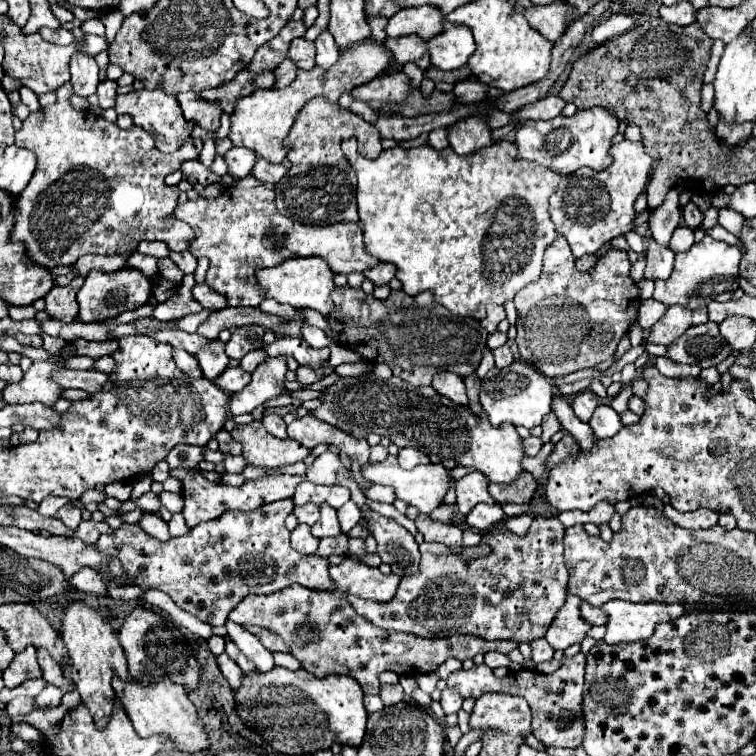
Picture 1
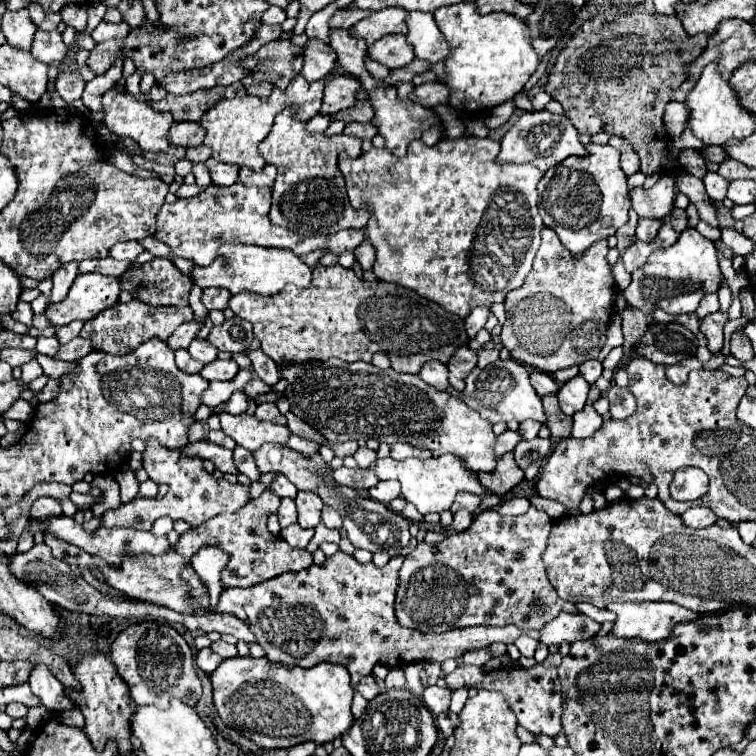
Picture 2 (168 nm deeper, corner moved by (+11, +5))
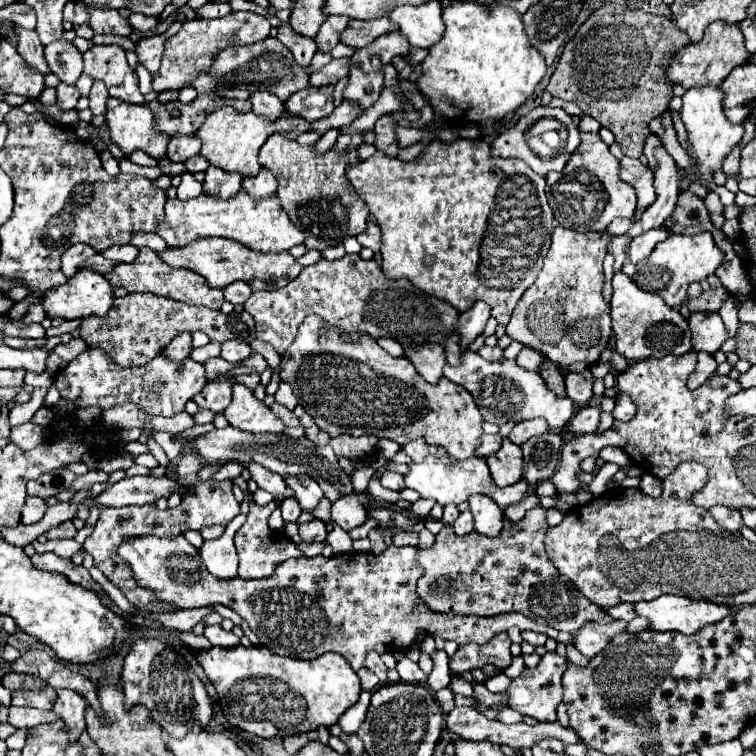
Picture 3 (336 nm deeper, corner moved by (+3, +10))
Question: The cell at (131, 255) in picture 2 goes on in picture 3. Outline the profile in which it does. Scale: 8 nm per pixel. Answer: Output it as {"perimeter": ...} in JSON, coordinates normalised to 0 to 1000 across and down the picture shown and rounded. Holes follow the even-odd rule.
{"perimeter":[[[151,324],[148,329],[138,329],[135,335],[140,343],[148,343],[153,348],[175,348],[183,337],[183,329],[177,324]]]}

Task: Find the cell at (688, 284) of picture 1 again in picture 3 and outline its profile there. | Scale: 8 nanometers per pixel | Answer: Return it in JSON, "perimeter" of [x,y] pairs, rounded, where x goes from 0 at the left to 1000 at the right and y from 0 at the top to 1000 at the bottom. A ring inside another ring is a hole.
{"perimeter":[[[921,308],[921,311],[889,311],[884,319],[868,324],[868,329],[841,351],[841,361],[836,372],[857,385],[873,390],[886,406],[897,406],[907,398],[907,385],[915,372],[931,372],[939,361],[950,356],[955,345],[955,332],[950,329],[942,308]]]}

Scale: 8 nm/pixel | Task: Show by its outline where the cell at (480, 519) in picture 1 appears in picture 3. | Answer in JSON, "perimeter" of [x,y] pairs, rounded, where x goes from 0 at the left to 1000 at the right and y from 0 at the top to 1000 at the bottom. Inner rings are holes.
{"perimeter":[[[622,676],[608,679],[608,684],[601,689],[598,697],[601,697],[601,705],[603,705],[603,708],[624,705],[624,702],[627,702],[627,687],[624,687],[624,679],[622,679]]]}

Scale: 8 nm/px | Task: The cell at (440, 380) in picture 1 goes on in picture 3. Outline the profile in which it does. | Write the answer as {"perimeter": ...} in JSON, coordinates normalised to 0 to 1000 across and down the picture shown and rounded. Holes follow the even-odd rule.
{"perimeter":[[[545,456],[534,464],[534,470],[566,507],[579,507],[585,499],[585,485],[590,480],[590,470],[582,456]]]}

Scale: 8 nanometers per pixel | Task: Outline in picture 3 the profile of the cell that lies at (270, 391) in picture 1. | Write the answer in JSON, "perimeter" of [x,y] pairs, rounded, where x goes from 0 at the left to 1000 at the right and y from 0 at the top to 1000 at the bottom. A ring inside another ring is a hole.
{"perimeter":[[[307,501],[275,507],[259,525],[254,525],[254,530],[265,541],[275,541],[283,546],[294,546],[304,536],[304,528],[307,528]]]}

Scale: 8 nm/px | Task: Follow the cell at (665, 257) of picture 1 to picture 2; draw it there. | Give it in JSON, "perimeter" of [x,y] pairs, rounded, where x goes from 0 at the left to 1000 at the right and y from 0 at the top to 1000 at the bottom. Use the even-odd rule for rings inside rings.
{"perimeter":[[[847,288],[844,302],[841,302],[841,315],[849,317],[849,320],[862,320],[862,317],[868,317],[868,310],[870,310],[870,302],[873,302],[873,299],[876,299],[873,291]]]}

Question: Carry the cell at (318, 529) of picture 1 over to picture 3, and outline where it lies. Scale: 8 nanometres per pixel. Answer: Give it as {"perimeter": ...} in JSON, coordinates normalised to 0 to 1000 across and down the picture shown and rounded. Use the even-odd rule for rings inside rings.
{"perimeter":[[[378,631],[378,639],[384,647],[389,647],[389,655],[405,679],[410,679],[429,657],[426,647],[413,631]]]}

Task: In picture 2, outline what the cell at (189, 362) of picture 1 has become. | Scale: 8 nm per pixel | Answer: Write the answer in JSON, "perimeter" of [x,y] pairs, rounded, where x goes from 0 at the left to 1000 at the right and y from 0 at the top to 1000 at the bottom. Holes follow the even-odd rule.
{"perimeter":[[[233,463],[233,484],[238,487],[238,489],[243,489],[243,492],[249,492],[249,495],[259,495],[262,489],[267,489],[267,479],[262,479],[262,476],[257,476],[251,468],[249,468],[249,463]]]}

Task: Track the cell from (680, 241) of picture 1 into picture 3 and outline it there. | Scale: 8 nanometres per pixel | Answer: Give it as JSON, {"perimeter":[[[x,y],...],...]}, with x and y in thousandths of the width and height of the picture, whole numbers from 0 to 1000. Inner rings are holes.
{"perimeter":[[[862,303],[862,306],[854,306],[844,313],[839,313],[831,324],[831,340],[833,340],[833,348],[844,348],[847,343],[857,340],[862,335],[862,329],[868,327],[868,321],[878,319],[886,308],[881,303]]]}

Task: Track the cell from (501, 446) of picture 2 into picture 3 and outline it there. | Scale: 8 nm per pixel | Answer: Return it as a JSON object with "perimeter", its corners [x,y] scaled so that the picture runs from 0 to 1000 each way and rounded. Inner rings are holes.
{"perimeter":[[[659,573],[656,575],[640,575],[630,599],[624,599],[624,602],[646,604],[648,599],[656,599],[656,594],[661,594],[661,586],[664,586],[664,575],[659,575]]]}

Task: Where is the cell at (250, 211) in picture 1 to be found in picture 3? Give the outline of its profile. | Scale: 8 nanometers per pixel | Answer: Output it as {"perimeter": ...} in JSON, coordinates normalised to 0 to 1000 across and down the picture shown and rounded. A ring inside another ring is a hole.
{"perimeter":[[[317,253],[302,266],[291,266],[267,255],[249,266],[222,263],[217,279],[220,284],[206,300],[206,311],[212,311],[222,321],[222,327],[241,327],[265,313],[296,313],[315,319],[341,335],[370,335],[402,319],[402,308],[389,300],[381,284],[370,276],[365,258],[349,261],[344,269],[339,269],[325,253]]]}

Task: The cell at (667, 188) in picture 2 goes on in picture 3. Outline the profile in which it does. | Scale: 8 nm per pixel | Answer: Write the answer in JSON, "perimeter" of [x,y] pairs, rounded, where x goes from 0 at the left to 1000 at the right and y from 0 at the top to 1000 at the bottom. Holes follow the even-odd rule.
{"perimeter":[[[836,208],[820,210],[820,237],[839,247],[841,261],[844,261],[844,274],[857,274],[868,266],[865,231],[844,210],[836,210]]]}

